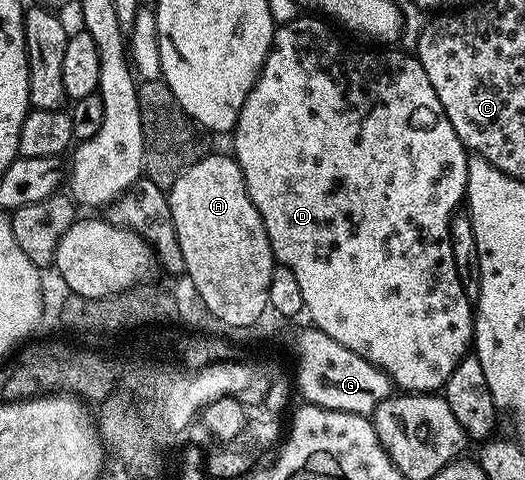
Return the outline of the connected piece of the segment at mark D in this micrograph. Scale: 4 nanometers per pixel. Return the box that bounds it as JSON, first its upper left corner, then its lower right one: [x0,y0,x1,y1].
[232,17,474,394]

